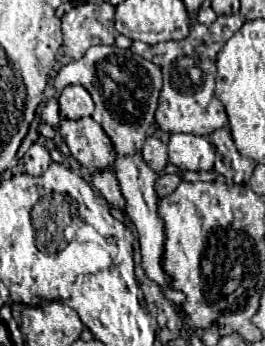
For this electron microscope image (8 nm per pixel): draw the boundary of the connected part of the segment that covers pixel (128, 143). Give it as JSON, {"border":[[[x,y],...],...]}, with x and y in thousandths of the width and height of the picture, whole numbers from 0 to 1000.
{"border":[[[340,133],[302,173],[279,173],[219,202],[204,231],[211,266],[234,266],[234,254],[264,243],[317,249],[362,301],[355,347],[415,393],[445,445],[430,497],[475,572],[475,618],[506,642],[528,682],[536,769],[558,803],[581,809],[619,838],[626,861],[672,890],[702,867],[702,855],[687,844],[657,844],[649,832],[634,832],[642,803],[611,780],[619,653],[596,624],[596,566],[581,549],[581,526],[604,503],[566,491],[536,457],[536,416],[551,405],[558,370],[581,358],[581,324],[596,312],[596,277],[611,260],[611,208],[589,185],[543,173],[536,162],[491,145],[460,145],[445,133]]]}

